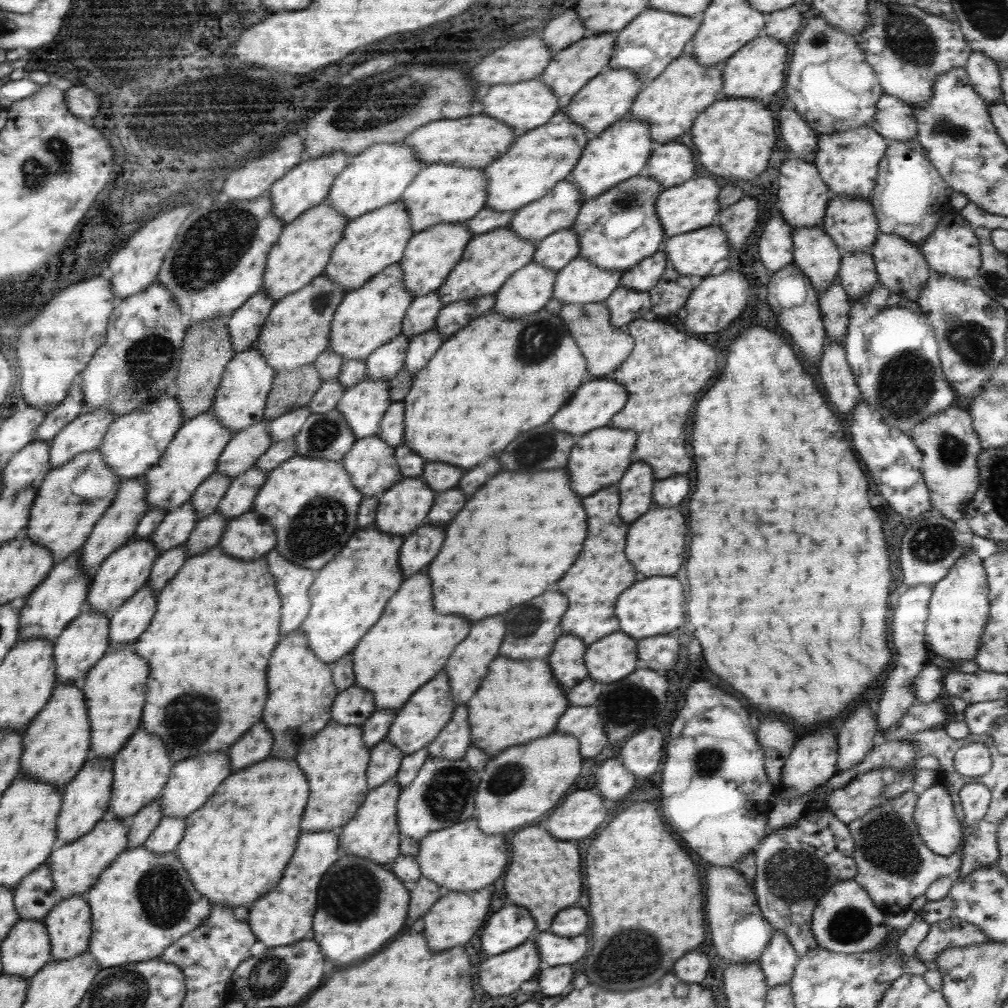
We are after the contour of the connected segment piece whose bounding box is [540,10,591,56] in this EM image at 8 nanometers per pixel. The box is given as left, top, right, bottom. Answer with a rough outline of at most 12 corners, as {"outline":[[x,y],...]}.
{"outline":[[568,10],[540,33],[553,56],[591,33]]}

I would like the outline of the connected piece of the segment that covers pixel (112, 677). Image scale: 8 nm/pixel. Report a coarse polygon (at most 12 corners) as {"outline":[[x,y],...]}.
{"outline":[[108,648],[81,682],[90,748],[110,761],[142,720],[148,664]]}

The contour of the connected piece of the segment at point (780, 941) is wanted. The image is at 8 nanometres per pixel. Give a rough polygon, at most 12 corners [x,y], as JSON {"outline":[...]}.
{"outline":[[774,931],[758,960],[768,988],[789,983],[798,959],[786,933]]}

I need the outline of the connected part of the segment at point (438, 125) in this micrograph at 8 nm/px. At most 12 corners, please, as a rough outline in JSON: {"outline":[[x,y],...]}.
{"outline":[[486,114],[434,120],[406,136],[428,164],[486,168],[514,128]]}

